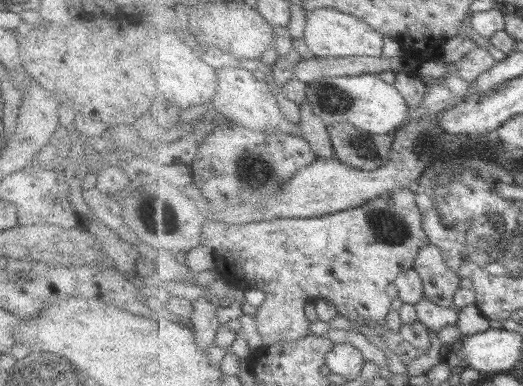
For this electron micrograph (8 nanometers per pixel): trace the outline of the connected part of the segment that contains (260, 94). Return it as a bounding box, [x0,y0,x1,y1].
[213,68,304,138]

